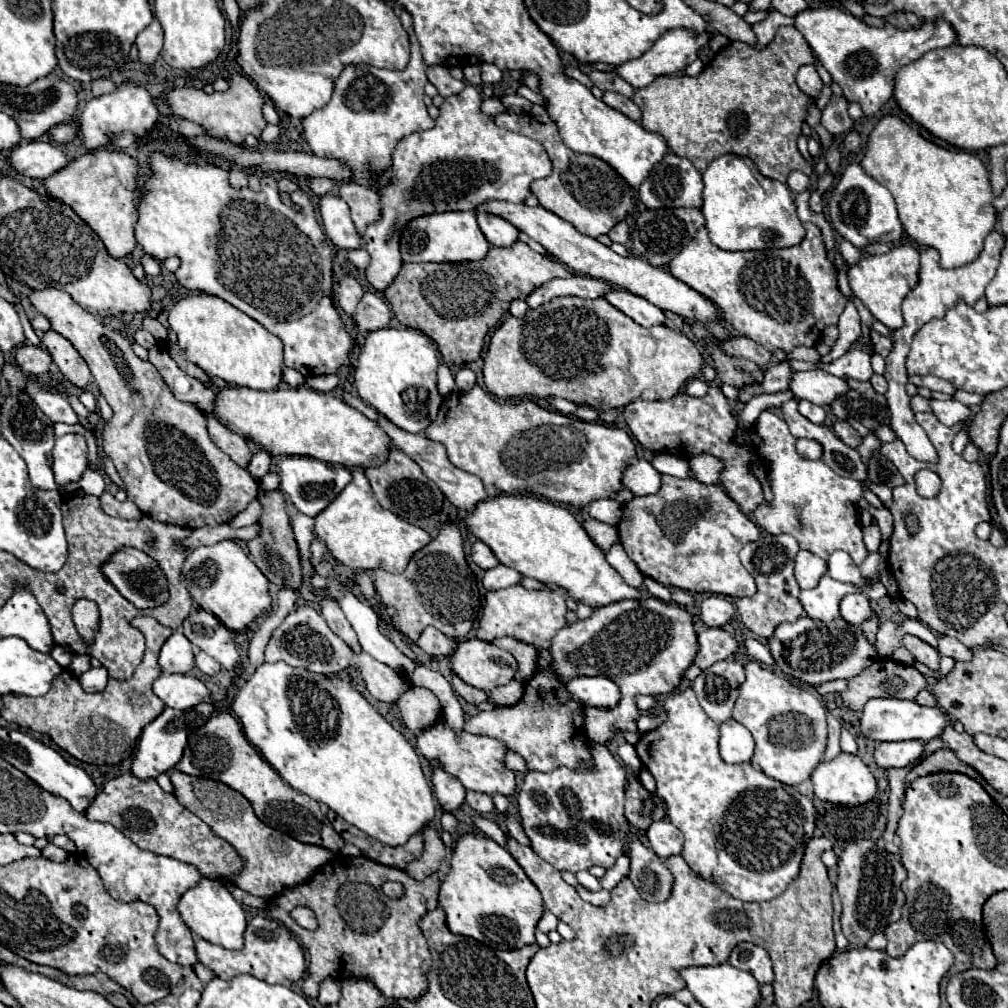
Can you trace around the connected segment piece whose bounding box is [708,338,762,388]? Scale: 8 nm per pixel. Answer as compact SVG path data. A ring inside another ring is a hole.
M720 340L708 342L708 354L714 360L714 368L718 378L724 384L730 384L734 388L742 388L744 384L752 384L752 382L760 382L762 380L762 370L744 358L734 358L734 356L726 356L720 348Z

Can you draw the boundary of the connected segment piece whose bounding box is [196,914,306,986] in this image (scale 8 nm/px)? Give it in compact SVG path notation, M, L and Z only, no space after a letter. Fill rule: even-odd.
M254 916L248 922L246 934L244 934L246 946L242 950L226 950L222 946L214 946L206 940L196 942L196 956L198 960L212 968L218 978L230 980L238 974L252 974L254 978L266 982L266 984L282 984L282 986L292 986L304 976L306 970L306 960L304 960L304 950L294 938L294 934L280 924L278 920L272 920L268 916Z

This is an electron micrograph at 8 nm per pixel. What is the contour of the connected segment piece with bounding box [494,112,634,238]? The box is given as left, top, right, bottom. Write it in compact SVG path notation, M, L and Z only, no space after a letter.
M510 112L494 116L494 122L500 128L506 128L506 130L524 134L532 140L538 140L546 148L548 158L552 162L552 174L544 180L534 180L530 190L540 200L540 206L554 212L562 220L570 222L578 232L592 236L592 238L596 238L600 234L608 234L608 230L616 222L626 218L630 214L630 210L634 208L634 194L632 194L630 186L624 182L624 178L604 160L588 156L588 154L572 152L562 142L562 138L558 134L558 126L554 122L542 124L542 122L536 122L532 116L510 114Z

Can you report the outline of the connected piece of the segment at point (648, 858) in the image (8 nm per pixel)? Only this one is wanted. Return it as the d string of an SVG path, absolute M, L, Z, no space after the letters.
M634 840L630 844L630 880L632 884L636 886L638 894L646 900L646 902L664 902L668 896L670 896L670 890L672 890L672 872L662 864L662 860L656 856L656 852L652 848L646 848L640 840Z

